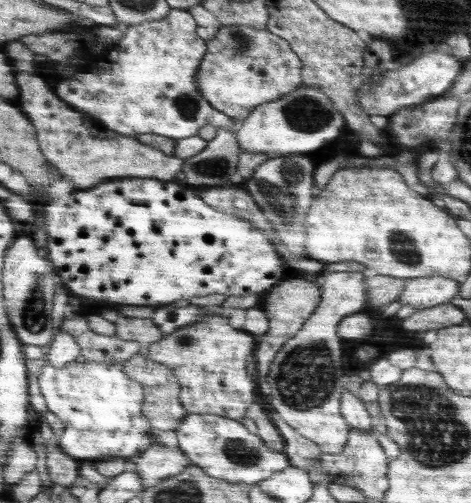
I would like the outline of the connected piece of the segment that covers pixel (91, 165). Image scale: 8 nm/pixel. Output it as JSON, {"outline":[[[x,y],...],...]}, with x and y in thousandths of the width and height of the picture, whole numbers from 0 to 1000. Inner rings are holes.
{"outline":[[[40,141],[34,147],[34,163],[42,175],[47,215],[42,219],[68,243],[79,256],[83,292],[98,318],[106,320],[119,340],[119,356],[149,358],[166,374],[191,374],[212,366],[225,354],[327,354],[329,358],[374,358],[374,346],[382,346],[391,318],[344,306],[333,294],[310,290],[293,282],[289,272],[268,270],[231,256],[221,247],[187,239],[185,227],[157,223],[142,203],[132,203],[85,155],[79,143],[55,147]],[[289,274],[289,282],[285,282]]]}

